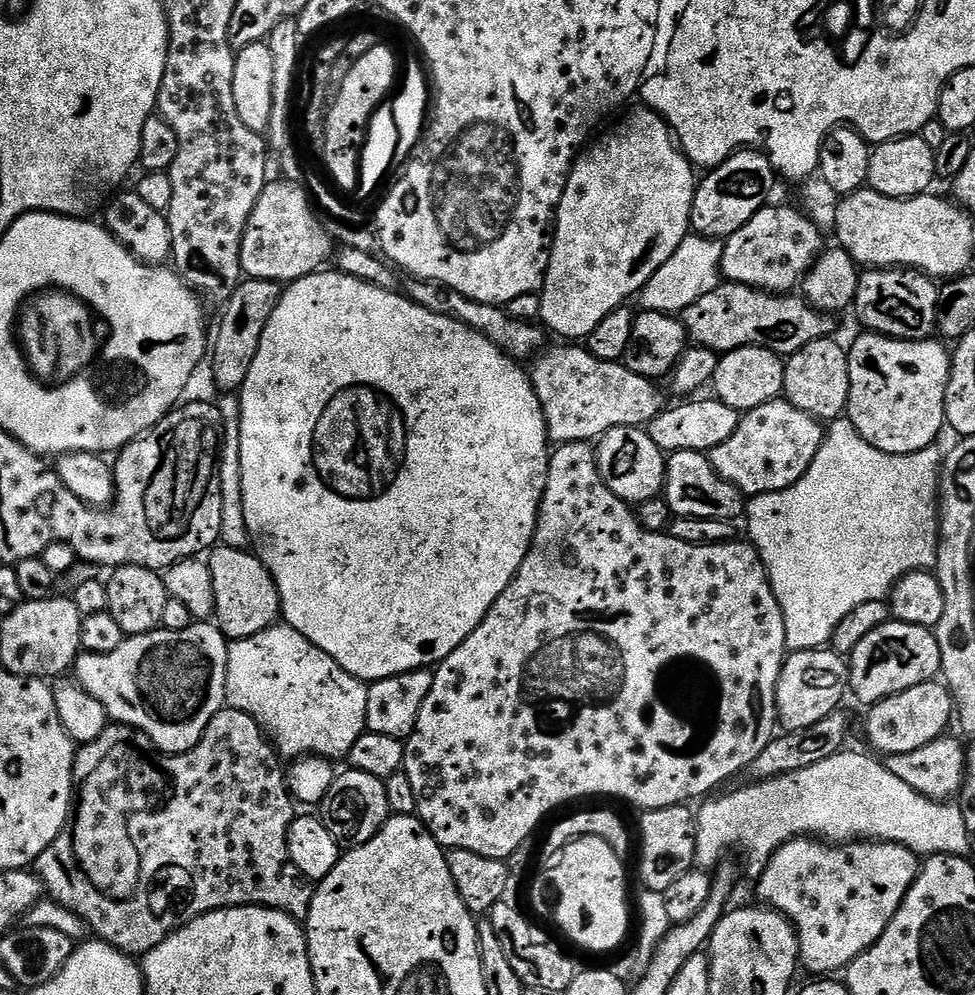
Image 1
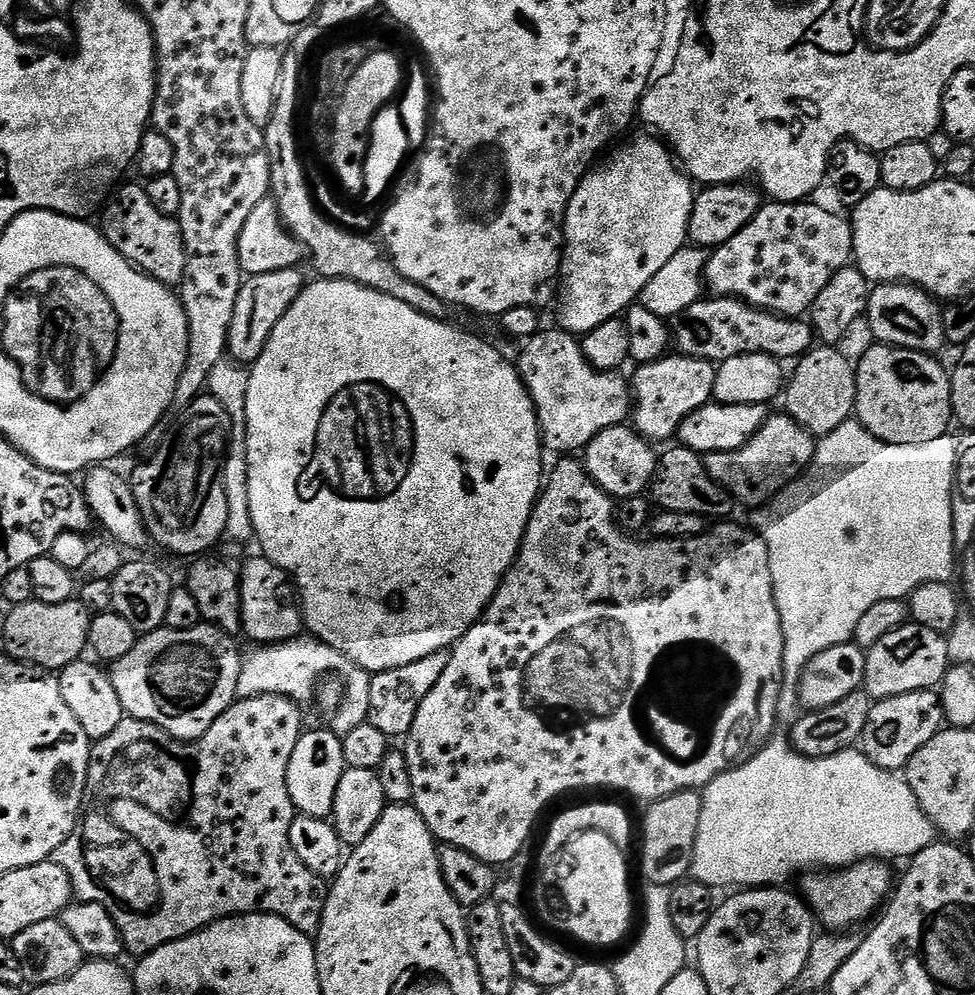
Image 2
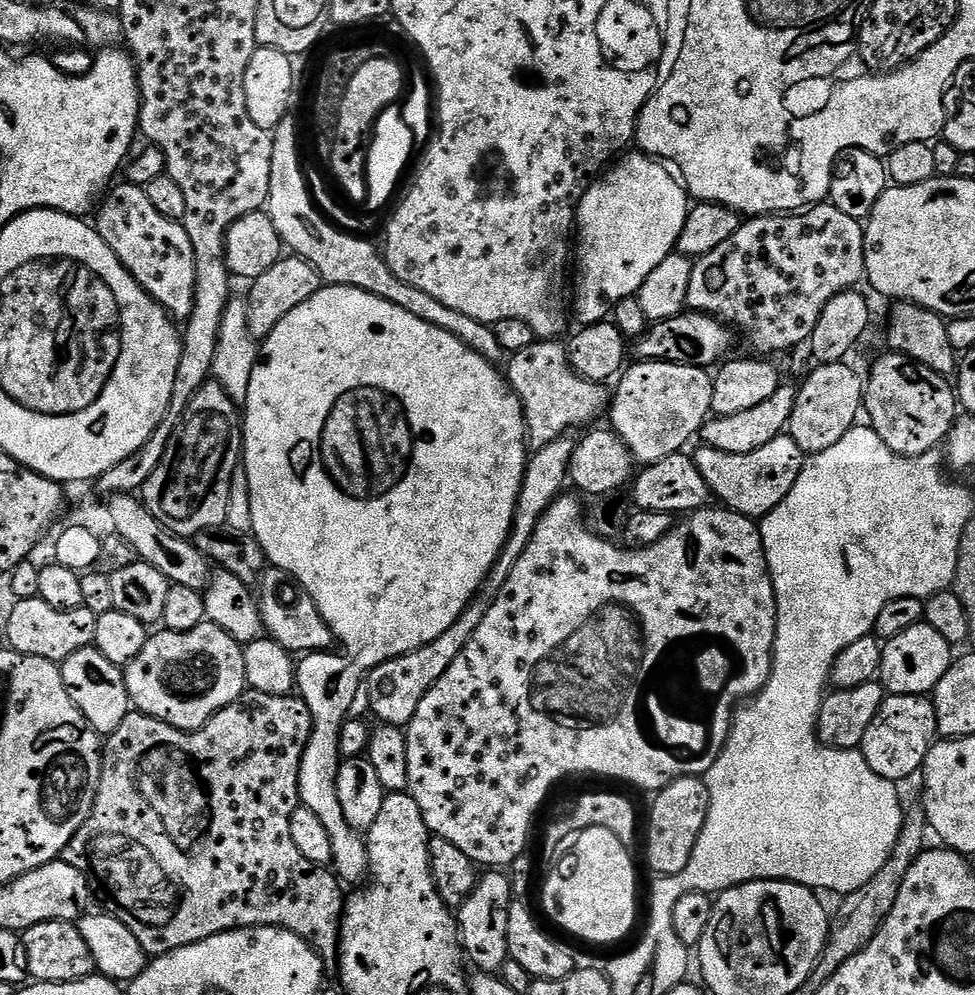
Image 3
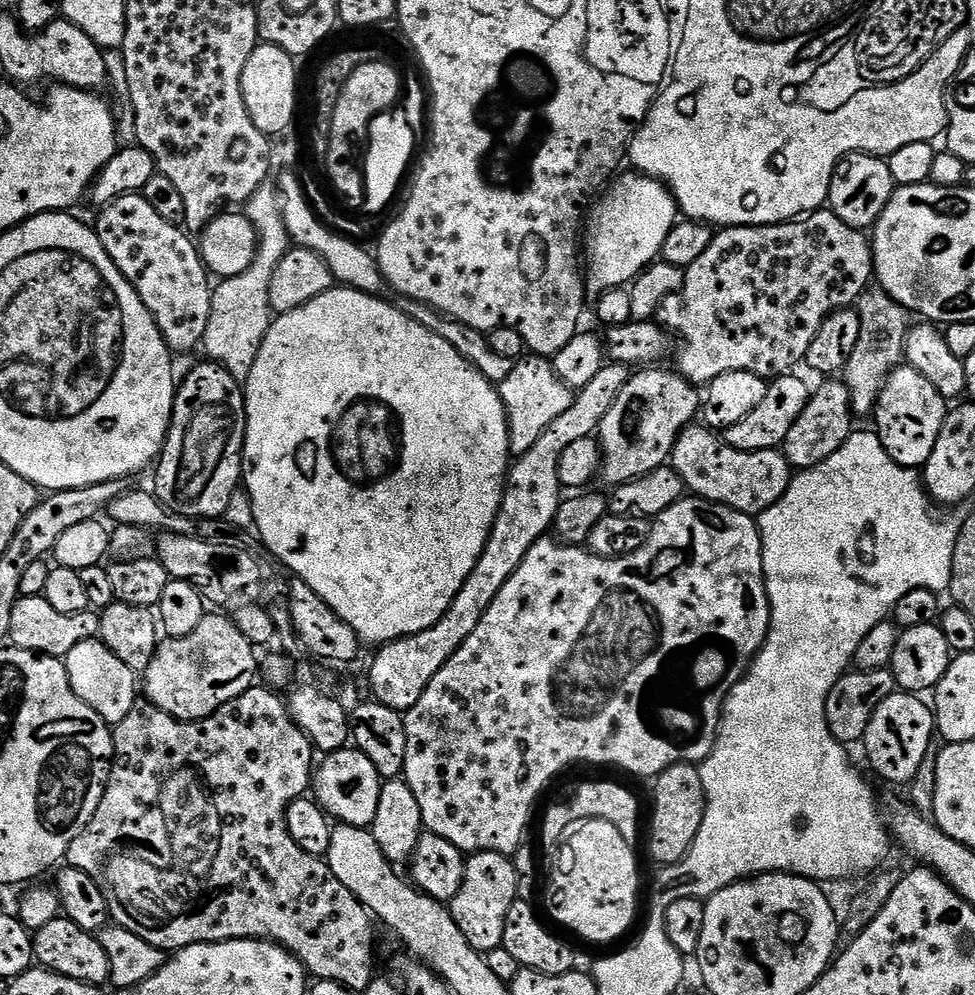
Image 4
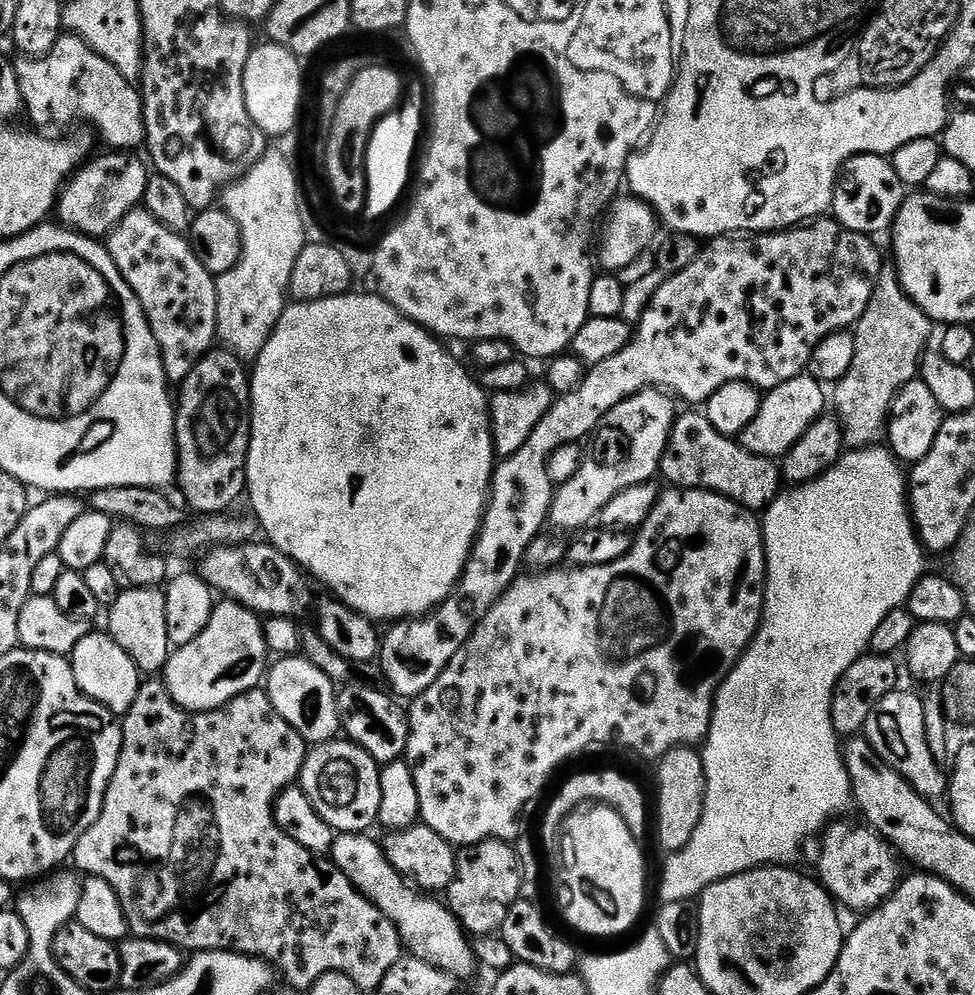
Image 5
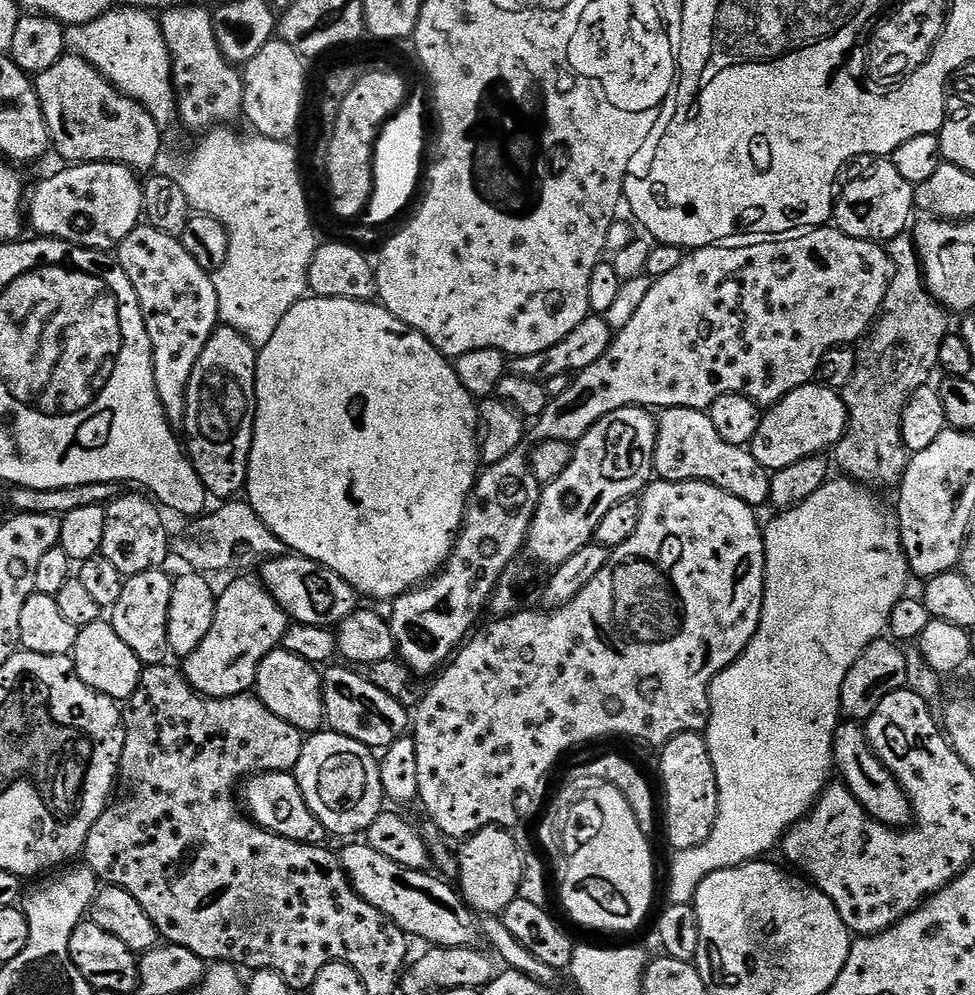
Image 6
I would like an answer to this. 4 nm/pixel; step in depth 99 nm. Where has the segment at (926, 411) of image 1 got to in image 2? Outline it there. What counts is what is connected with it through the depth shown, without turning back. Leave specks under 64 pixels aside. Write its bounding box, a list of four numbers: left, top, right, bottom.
[855,343,953,444]

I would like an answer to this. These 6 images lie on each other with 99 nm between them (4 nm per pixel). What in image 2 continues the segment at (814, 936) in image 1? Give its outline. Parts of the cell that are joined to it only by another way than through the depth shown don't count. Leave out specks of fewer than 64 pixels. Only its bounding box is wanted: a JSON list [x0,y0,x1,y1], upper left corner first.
[803,860,894,929]

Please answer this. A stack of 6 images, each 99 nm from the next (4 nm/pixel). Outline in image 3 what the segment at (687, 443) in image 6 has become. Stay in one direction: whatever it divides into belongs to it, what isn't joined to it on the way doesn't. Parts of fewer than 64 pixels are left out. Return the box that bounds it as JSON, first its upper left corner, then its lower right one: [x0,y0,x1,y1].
[694,434,806,518]

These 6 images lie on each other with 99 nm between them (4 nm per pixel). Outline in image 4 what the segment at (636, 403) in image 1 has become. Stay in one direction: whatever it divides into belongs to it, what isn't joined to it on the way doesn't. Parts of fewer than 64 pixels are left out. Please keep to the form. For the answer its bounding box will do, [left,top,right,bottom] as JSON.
[499,355,574,456]

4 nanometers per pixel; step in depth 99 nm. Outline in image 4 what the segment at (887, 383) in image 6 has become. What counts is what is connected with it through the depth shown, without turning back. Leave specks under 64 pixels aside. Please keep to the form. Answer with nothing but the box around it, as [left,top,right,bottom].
[842,286,910,417]

